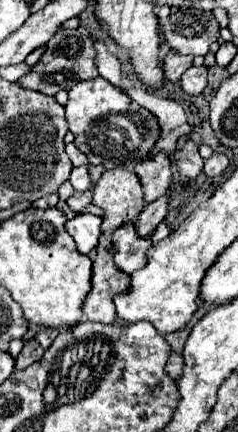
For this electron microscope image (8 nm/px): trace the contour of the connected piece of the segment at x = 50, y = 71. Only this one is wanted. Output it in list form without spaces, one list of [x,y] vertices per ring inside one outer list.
[[[83,28],[57,30],[55,36],[47,42],[45,52],[41,54],[39,62],[35,66],[31,66],[29,74],[21,76],[17,80],[17,84],[23,86],[23,88],[27,88],[27,90],[37,90],[41,94],[53,96],[59,90],[69,90],[75,82],[81,82],[81,80],[89,80],[89,78],[99,76],[97,74],[97,68],[93,64],[93,58],[95,58],[93,40],[91,40],[91,36],[89,36],[87,30],[83,30]]]

